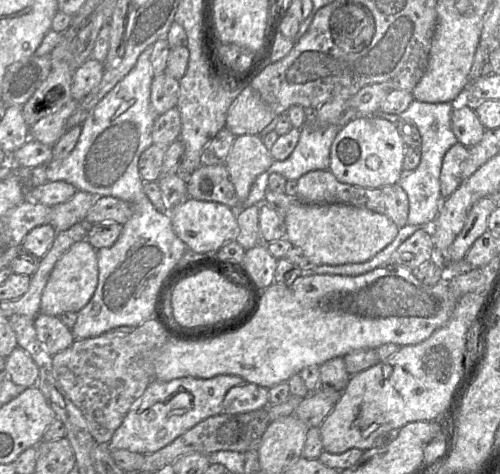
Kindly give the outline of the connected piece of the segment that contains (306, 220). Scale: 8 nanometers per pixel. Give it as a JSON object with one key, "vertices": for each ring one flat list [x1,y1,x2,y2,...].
{"vertices":[[293,198,284,217,286,238,300,248,311,266,363,263,396,237,399,227,387,216,344,204,309,204]]}

